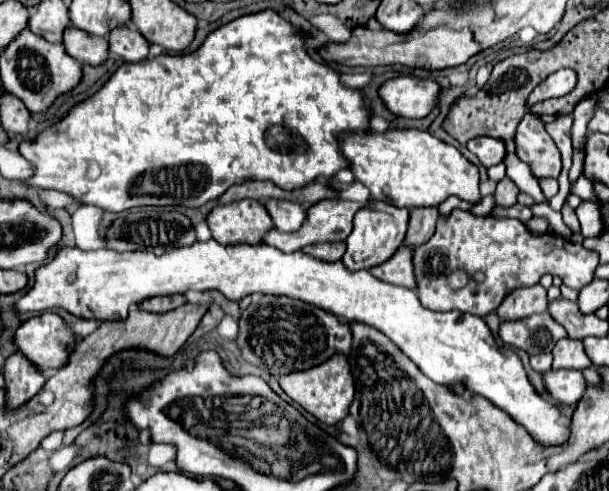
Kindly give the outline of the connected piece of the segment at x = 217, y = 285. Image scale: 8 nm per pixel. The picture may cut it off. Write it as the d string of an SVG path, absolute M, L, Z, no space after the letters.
M214 239L206 243L196 241L158 257L146 251L120 253L114 249L82 251L64 247L58 249L52 261L36 271L34 287L16 303L16 307L20 313L66 309L84 319L124 321L128 309L144 299L210 289L220 291L232 301L240 301L254 293L300 299L348 323L366 323L398 345L426 377L448 387L462 383L472 395L480 395L508 413L538 445L554 447L566 443L570 437L570 427L560 421L560 407L538 395L520 357L496 343L482 317L466 315L462 311L430 311L418 301L412 289L384 283L370 275L370 271L350 273L340 261L322 263L320 259L300 255L300 251L284 253L270 245L220 245Z

